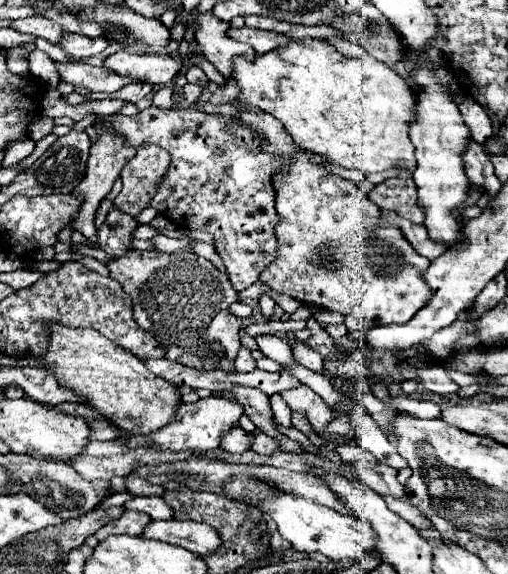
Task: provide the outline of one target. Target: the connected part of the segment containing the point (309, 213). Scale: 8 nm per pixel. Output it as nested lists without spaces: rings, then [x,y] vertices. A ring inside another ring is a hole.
[[[228,80],[226,86],[210,82],[198,102],[240,104],[248,112],[240,112],[238,120],[254,126],[268,140],[262,148],[290,162],[286,174],[274,176],[276,212],[280,216],[274,234],[278,256],[262,272],[260,280],[272,290],[298,298],[308,306],[320,306],[342,314],[348,330],[408,322],[422,304],[430,300],[430,286],[426,286],[426,280],[422,278],[430,260],[412,248],[400,228],[394,222],[388,222],[382,216],[382,210],[374,206],[352,180],[326,172],[320,166],[326,162],[324,158],[296,150],[296,144],[284,130],[282,122],[272,114],[240,102],[238,90],[240,88],[234,80]],[[354,304],[358,304],[370,320],[364,320],[364,316],[352,318],[350,308]]]

